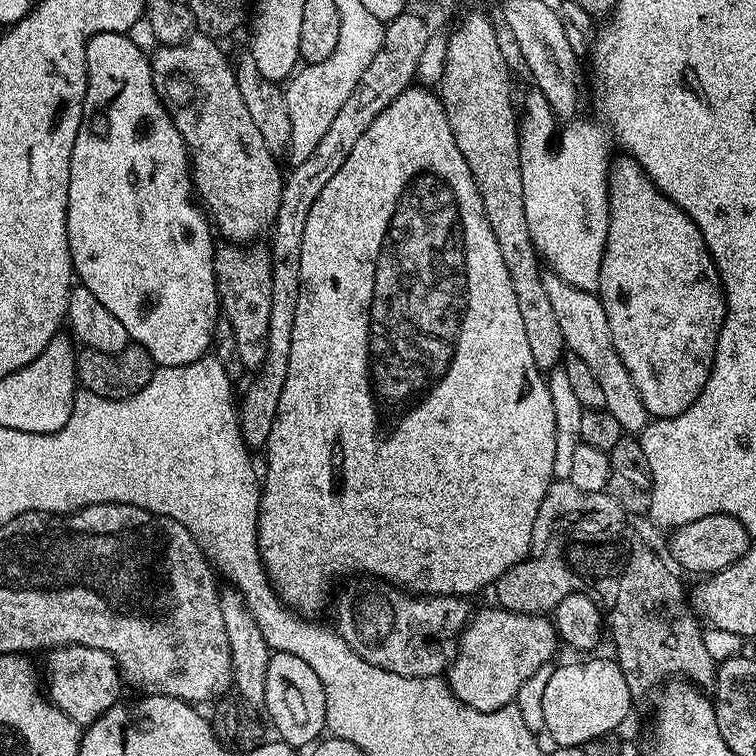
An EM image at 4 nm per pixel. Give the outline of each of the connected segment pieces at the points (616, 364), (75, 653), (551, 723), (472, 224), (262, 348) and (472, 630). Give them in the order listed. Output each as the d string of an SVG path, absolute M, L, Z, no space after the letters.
M551 270L544 272L542 286L546 286L550 307L553 308L558 326L562 330L565 349L578 354L578 358L582 358L582 362L586 362L586 367L594 373L598 387L606 398L604 409L614 414L618 426L625 433L640 434L643 428L645 431L650 424L648 411L642 402L642 394L638 394L630 378L630 370L626 370L614 346L614 334L610 334L610 322L606 322L606 310L599 295L596 292L578 290L578 286L570 286L570 282L566 282L557 272Z
M65 644L63 648L51 649L47 656L48 665L42 668L43 675L46 677L46 695L52 704L58 706L58 710L62 710L62 714L69 716L75 724L90 725L102 714L106 714L106 710L121 703L120 669L117 668L114 658L106 654L106 650Z
M615 659L580 660L577 664L556 666L542 694L544 732L557 748L578 748L608 732L616 732L632 707L630 686L626 686Z
M413 86L413 87L410 87L410 88L407 88L407 89L406 89L406 90L405 90L405 92L403 92L403 93L402 93L402 94L398 94L398 98L394 98L394 102L390 102L390 106L386 106L386 110L382 110L382 114L378 114L378 118L374 118L374 122L370 122L370 130L366 130L366 134L362 134L362 138L358 138L358 143L356 143L356 145L354 145L354 150L350 150L350 158L346 158L346 162L342 162L342 170L338 170L338 174L334 174L334 178L330 178L330 182L326 182L326 186L325 186L325 187L324 187L324 189L323 189L323 190L322 190L322 194L318 194L318 198L314 198L314 206L313 206L313 208L311 208L311 210L310 210L310 215L309 215L309 216L307 216L307 218L306 218L306 230L305 230L305 231L304 231L304 233L302 233L302 286L301 286L301 287L300 287L300 293L299 293L299 294L298 294L298 314L294 314L294 334L293 334L293 335L292 335L292 337L291 337L291 338L290 338L290 358L289 358L289 359L288 359L288 365L287 365L287 366L286 366L286 382L285 382L285 383L284 383L284 385L283 385L283 386L282 386L282 394L281 394L281 395L280 395L280 397L279 397L279 398L278 398L278 410L277 410L277 411L276 411L276 417L275 417L275 418L274 418L274 426L273 426L273 427L272 427L272 429L271 429L271 430L270 430L270 434L269 434L269 436L268 436L268 441L267 441L267 445L266 445L266 453L267 453L267 452L268 452L268 465L266 465L266 466L265 466L265 468L262 468L262 491L261 491L261 494L260 494L260 513L259 513L259 514L258 514L258 542L257 542L257 543L256 543L256 544L257 544L257 545L258 545L258 547L259 547L259 548L260 548L260 557L261 557L261 558L262 558L262 562L263 562L263 563L264 563L264 568L265 568L265 569L266 569L266 571L268 571L268 581L270 581L270 582L271 582L271 584L272 584L272 587L273 587L273 588L275 588L275 590L276 590L276 594L277 594L277 596L279 596L279 597L280 597L280 599L281 599L281 600L283 600L283 601L284 601L284 603L285 603L285 605L287 605L287 607L288 607L288 608L289 608L289 609L291 609L291 611L293 611L293 612L295 612L295 613L297 613L297 614L316 614L316 613L312 613L312 612L316 612L316 611L318 611L318 610L319 610L319 608L320 608L320 607L322 607L322 606L323 606L323 604L324 604L324 591L326 591L326 590L327 590L327 588L328 588L328 587L330 587L330 586L331 586L331 584L332 584L332 576L348 576L348 577L344 577L344 578L356 578L356 577L359 577L359 576L360 576L360 575L361 575L361 574L363 574L363 573L364 573L364 572L365 572L365 570L367 570L367 568L374 568L374 552L380 552L380 544L374 544L374 538L386 538L386 548L402 548L402 552L396 552L396 560L404 560L404 568L406 568L406 570L404 570L404 576L428 576L428 584L436 584L436 586L444 586L444 542L442 542L442 538L440 538L440 536L438 536L438 530L436 530L436 522L434 522L434 520L432 520L432 510L434 510L434 512L436 512L436 516L438 516L438 518L440 518L440 522L442 522L442 524L444 524L444 528L446 528L446 530L448 530L448 532L450 532L450 534L452 534L452 518L458 518L458 520L464 520L464 522L470 522L470 524L480 524L480 522L534 522L534 518L530 518L530 516L526 516L526 514L522 514L522 512L518 512L518 510L516 510L516 508L538 508L538 506L534 506L534 504L530 504L530 502L526 502L526 500L522 500L522 498L543 498L543 497L544 497L544 491L545 491L545 490L547 490L547 489L548 489L548 488L549 488L549 487L550 487L550 486L551 486L551 484L552 484L552 482L553 482L553 479L554 479L554 473L552 473L552 471L554 471L554 470L555 470L555 469L556 469L556 470L557 470L557 468L558 468L558 463L556 463L556 461L555 461L555 460L554 460L554 452L555 452L555 414L554 414L554 404L553 404L553 403L552 403L552 401L551 401L551 392L550 392L550 390L549 390L549 389L548 389L548 381L547 381L547 379L546 379L546 376L545 376L545 373L544 373L544 372L543 372L543 371L542 371L542 370L541 370L541 368L540 368L540 367L539 367L539 366L538 366L538 362L534 362L534 353L533 353L533 351L531 351L531 350L530 350L530 341L528 341L528 340L527 340L527 338L526 338L526 330L525 330L525 328L524 328L524 326L523 326L523 323L522 323L522 314L521 314L521 312L520 312L520 311L518 311L518 298L514 298L514 286L510 286L510 270L506 270L506 262L502 262L502 250L498 250L498 241L497 241L497 239L495 239L495 238L494 238L494 230L490 230L490 222L488 222L488 221L487 221L487 220L486 220L486 210L485 210L485 209L484 209L484 207L483 207L483 206L482 206L482 198L481 198L481 197L480 197L480 195L479 195L479 194L478 194L478 186L477 186L477 185L476 185L476 183L475 183L475 182L474 182L474 174L470 174L470 166L466 166L466 158L464 158L464 157L463 157L463 156L462 156L462 150L458 150L458 142L456 142L456 141L455 141L455 140L454 140L454 130L452 130L452 129L451 129L451 128L450 128L450 122L449 122L449 121L448 121L448 119L447 119L447 118L446 118L446 110L445 110L445 109L444 109L444 107L443 107L443 106L442 106L442 102L441 102L441 101L440 101L440 98L439 98L439 95L437 95L437 93L436 93L436 92L435 92L435 91L432 91L432 90L429 90L429 89L428 89L428 88L427 88L427 87L424 87L424 86Z
M222 246L216 248L216 257L214 258L214 270L216 271L216 292L220 295L220 306L223 319L228 320L233 327L235 341L238 342L239 357L242 358L245 369L259 370L264 367L268 361L268 331L270 330L270 294L272 293L272 254L267 247L256 248L260 246Z
M491 606L475 613L469 619L464 631L458 637L455 645L456 656L451 657L450 667L446 672L448 687L466 706L483 712L493 712L499 708L505 708L515 701L518 690L534 670L538 670L544 664L552 664L552 655L558 645L558 633L555 623L547 615L527 616L517 612L508 612L505 608Z

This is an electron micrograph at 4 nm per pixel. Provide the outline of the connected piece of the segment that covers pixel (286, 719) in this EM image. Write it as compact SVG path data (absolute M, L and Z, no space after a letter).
M272 652L266 666L266 690L262 697L264 708L276 727L275 735L297 750L315 745L321 739L326 725L326 694L322 690L322 682L318 682L318 674L302 662L295 654Z

